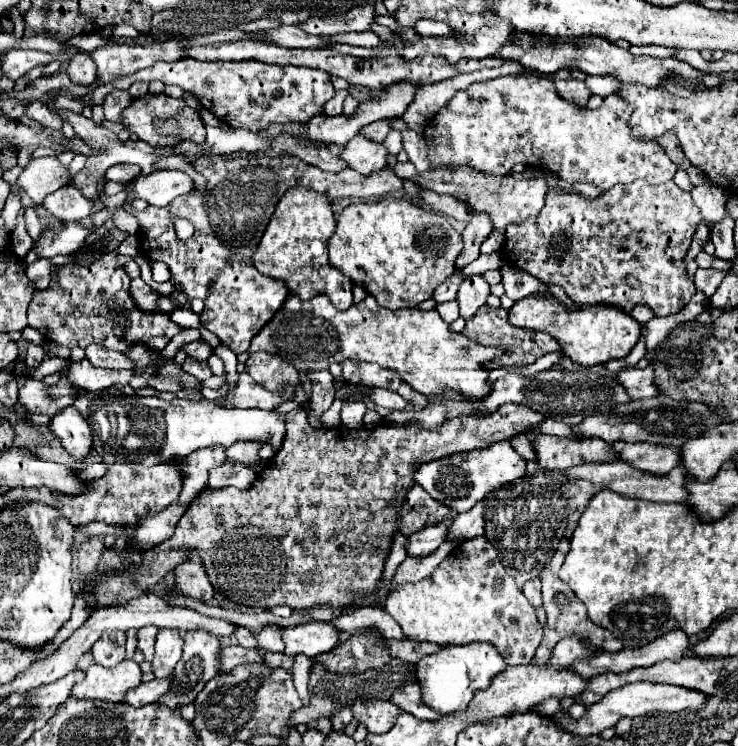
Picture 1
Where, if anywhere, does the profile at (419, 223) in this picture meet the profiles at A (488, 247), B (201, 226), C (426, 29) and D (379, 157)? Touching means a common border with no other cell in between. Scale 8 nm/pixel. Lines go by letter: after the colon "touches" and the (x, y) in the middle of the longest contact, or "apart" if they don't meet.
A: apart
B: touches (376, 198)
C: apart
D: apart

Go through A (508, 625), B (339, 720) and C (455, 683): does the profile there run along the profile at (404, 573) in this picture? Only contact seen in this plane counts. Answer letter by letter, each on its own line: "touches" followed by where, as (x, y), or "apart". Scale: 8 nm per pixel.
A: touches (428, 575)
B: apart
C: apart

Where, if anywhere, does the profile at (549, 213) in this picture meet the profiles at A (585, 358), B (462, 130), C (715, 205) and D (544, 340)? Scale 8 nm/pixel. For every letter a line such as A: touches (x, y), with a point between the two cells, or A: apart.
A: touches (605, 303)
B: touches (634, 181)
C: touches (699, 209)
D: apart

